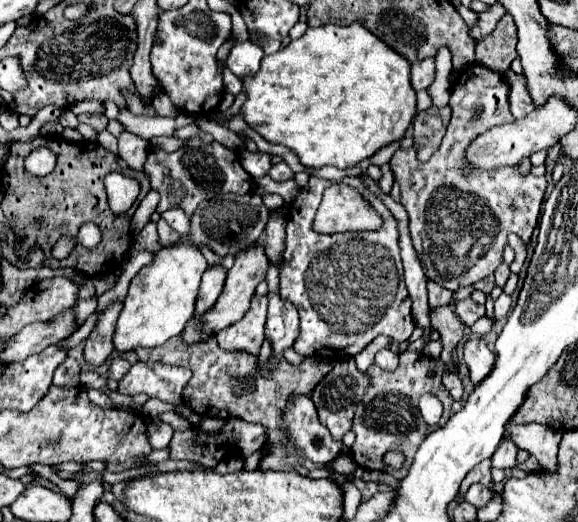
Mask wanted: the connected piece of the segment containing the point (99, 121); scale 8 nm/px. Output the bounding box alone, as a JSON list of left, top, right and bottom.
[77,114,107,132]

